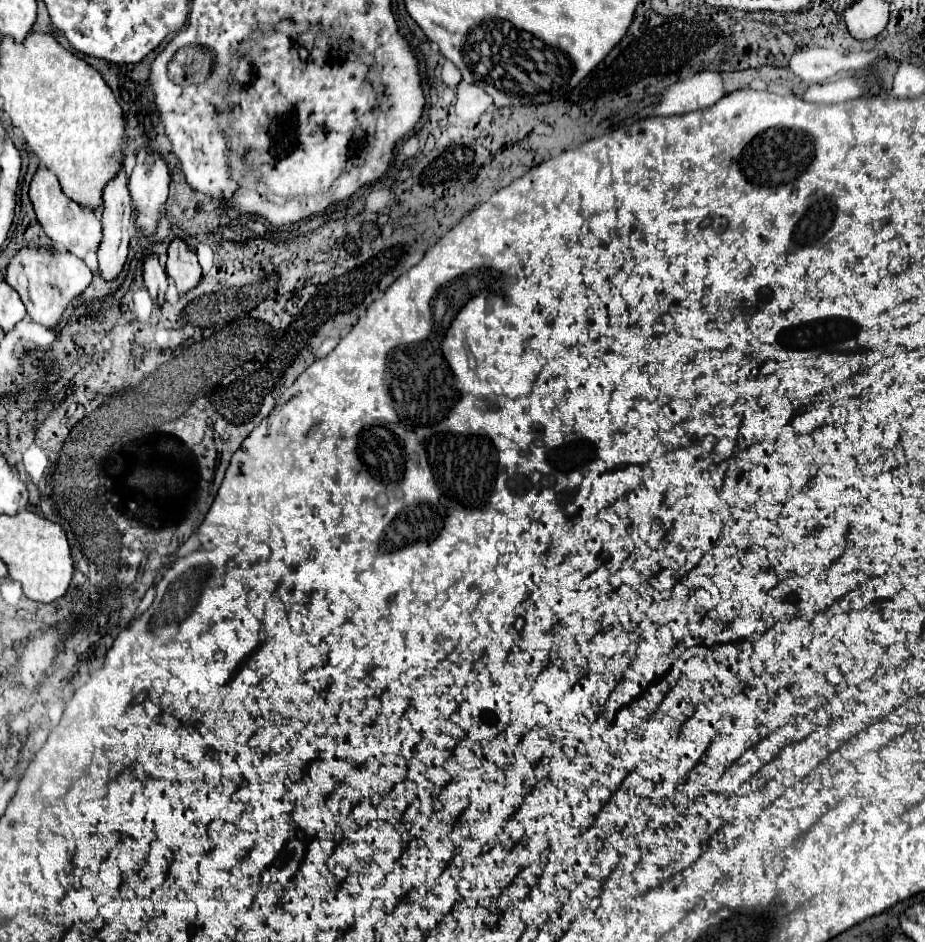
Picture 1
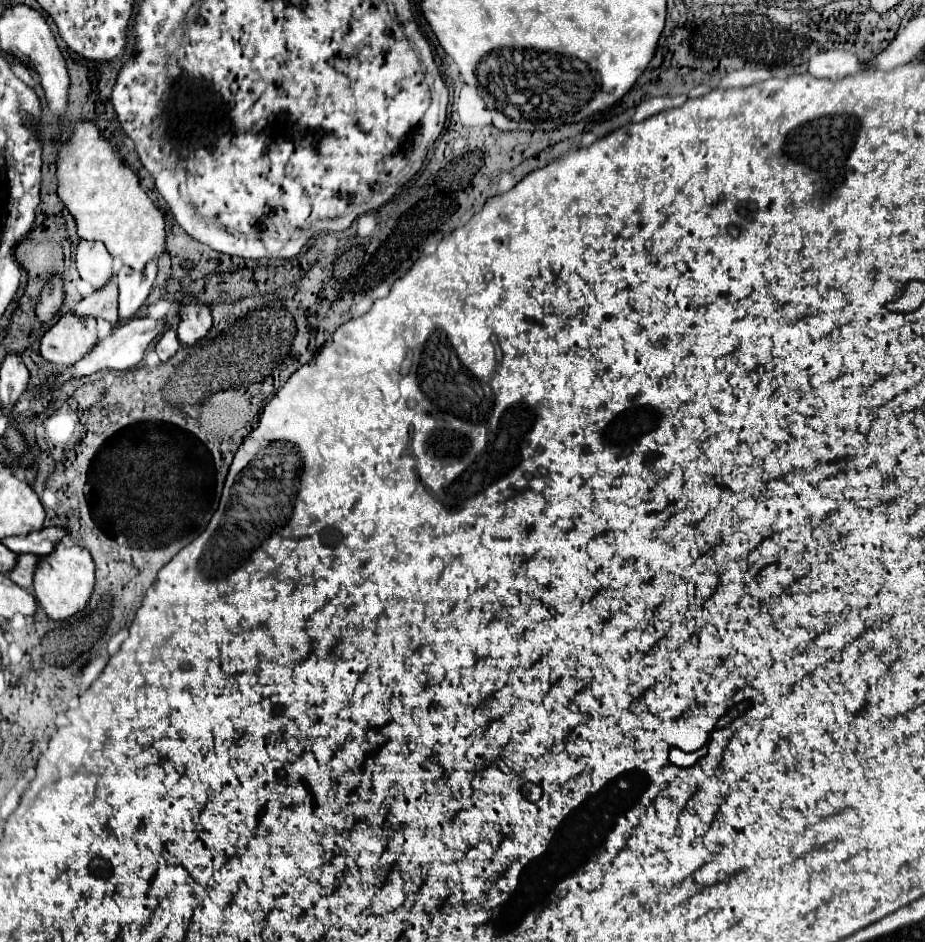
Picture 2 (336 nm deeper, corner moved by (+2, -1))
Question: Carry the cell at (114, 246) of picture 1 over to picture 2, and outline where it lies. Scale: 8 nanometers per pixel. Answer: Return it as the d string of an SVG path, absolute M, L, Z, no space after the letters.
M110 281L104 289L94 291L92 295L84 297L76 309L74 315L78 317L100 317L110 323L118 323L118 287L114 281Z

